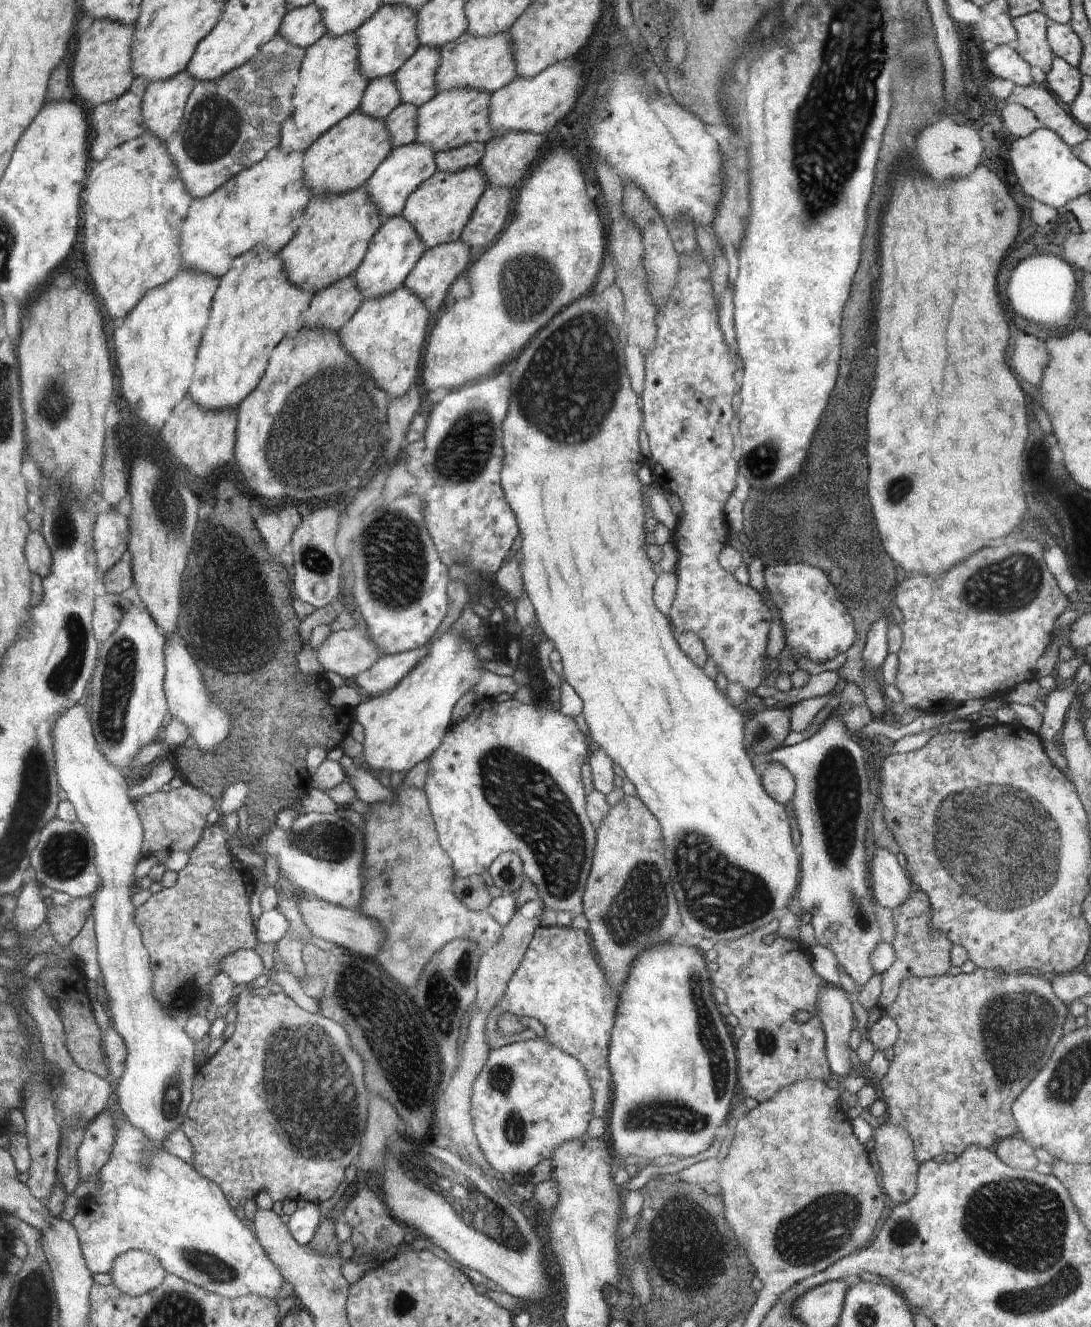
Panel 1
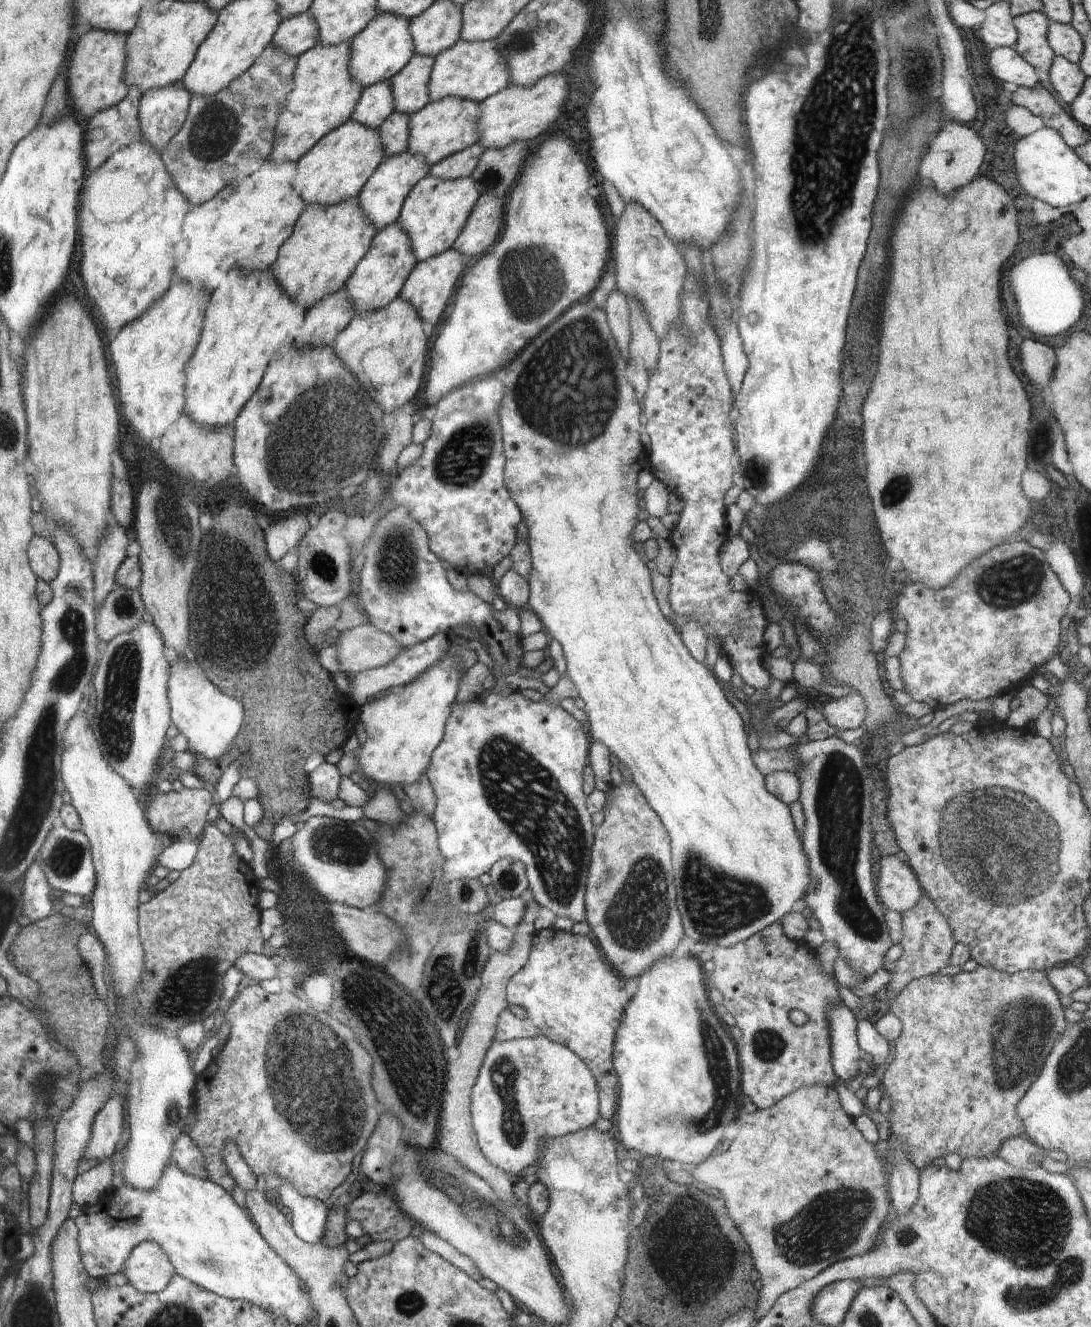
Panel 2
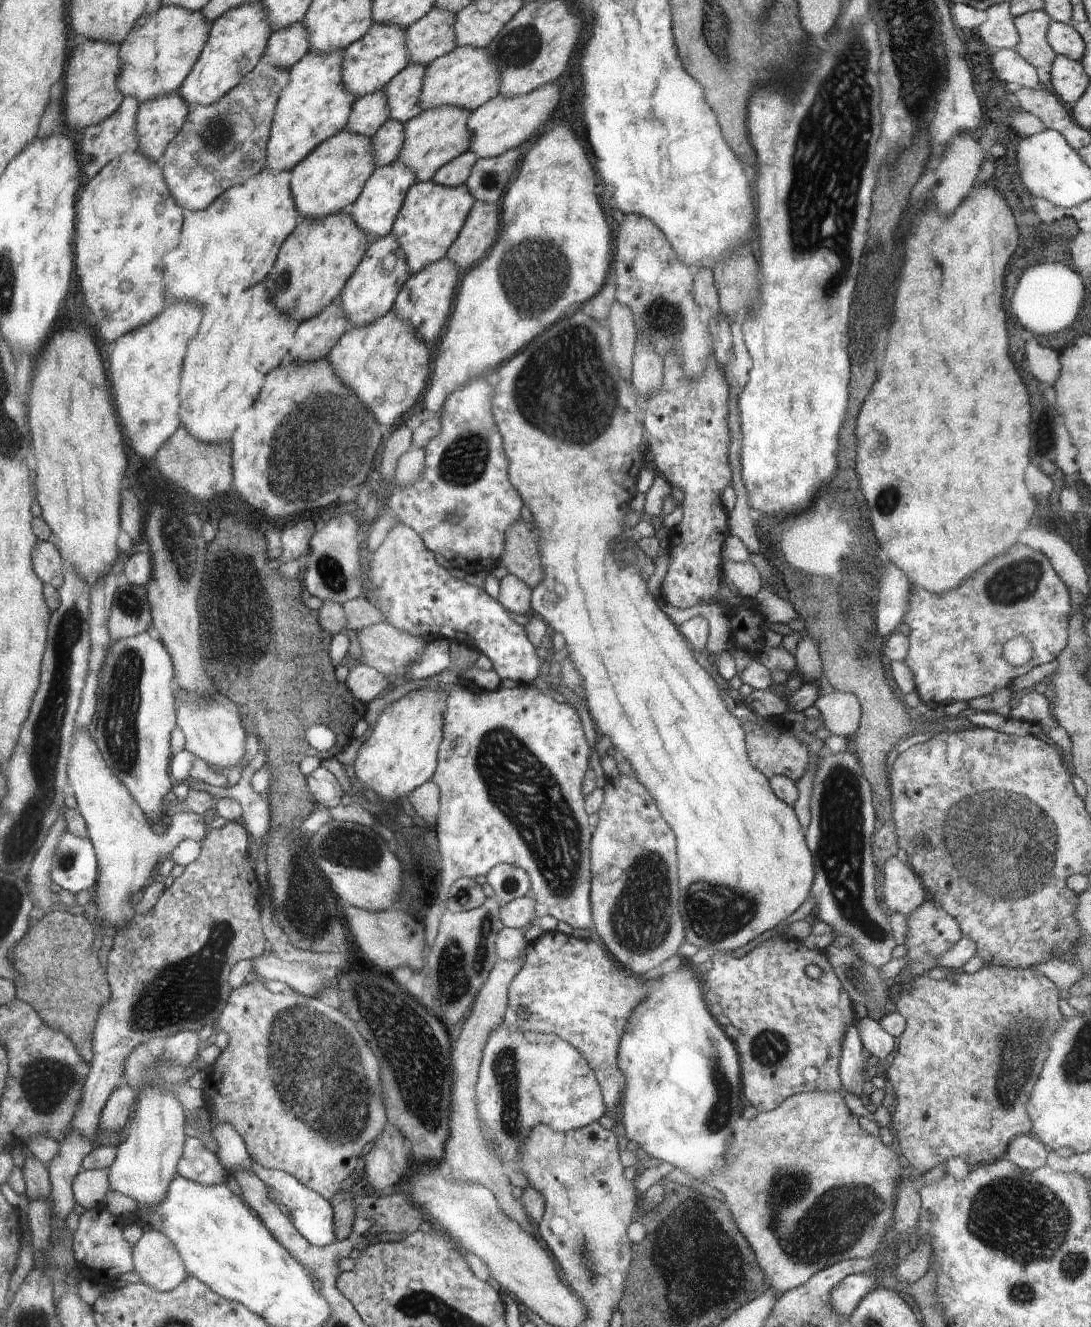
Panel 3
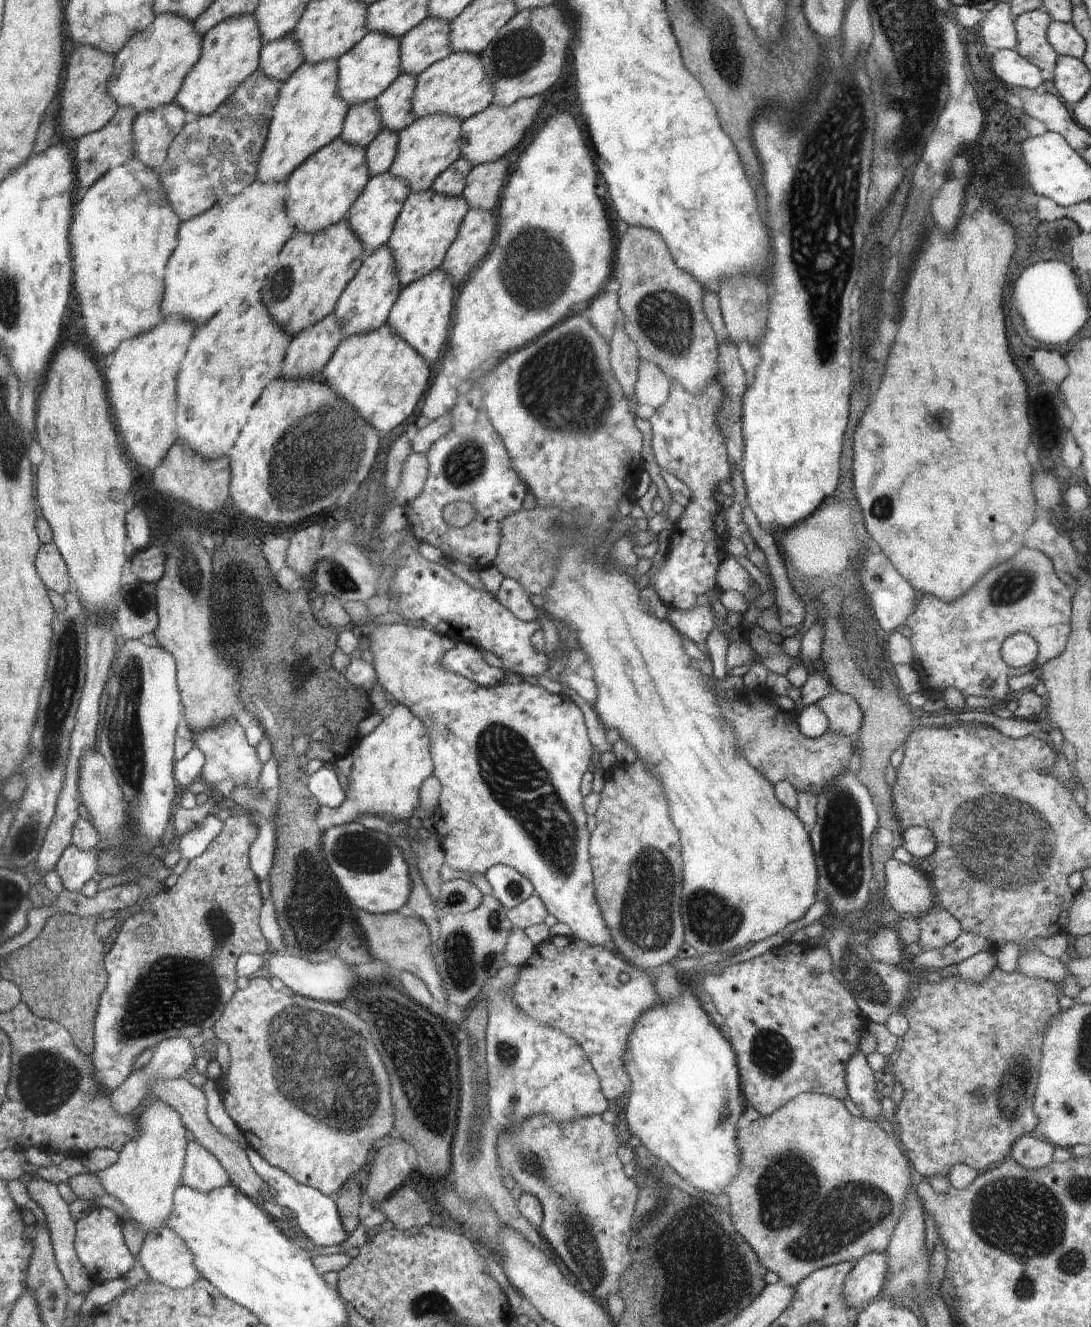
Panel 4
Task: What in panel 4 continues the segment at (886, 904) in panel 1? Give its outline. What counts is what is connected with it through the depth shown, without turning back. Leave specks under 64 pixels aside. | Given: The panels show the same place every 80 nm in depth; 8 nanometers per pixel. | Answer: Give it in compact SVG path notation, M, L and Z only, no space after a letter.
M894 857L885 862L885 895L892 908L906 918L939 907L927 876Z

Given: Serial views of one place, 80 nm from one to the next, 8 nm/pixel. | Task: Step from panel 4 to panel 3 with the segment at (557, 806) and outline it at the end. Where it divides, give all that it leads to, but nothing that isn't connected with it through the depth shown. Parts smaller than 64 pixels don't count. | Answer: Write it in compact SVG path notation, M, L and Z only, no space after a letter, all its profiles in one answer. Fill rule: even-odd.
M386 622L361 628L355 635L361 650L361 657L355 663L360 662L362 665L378 669L385 676L388 675L393 680L390 689L397 685L396 682L406 682L403 676L409 675L409 668L421 659L425 648L430 644L430 639L413 637L410 633L394 628ZM458 683L447 685L449 688L449 697L447 698L447 707L444 714L444 738L440 744L437 755L437 768L432 778L440 789L439 796L439 813L437 816L438 852L442 858L442 867L439 871L440 883L438 884L439 893L434 904L428 906L425 916L422 919L425 927L424 938L426 945L429 947L434 945L441 916L448 910L447 900L449 886L462 877L486 876L497 864L508 863L523 868L529 875L531 882L531 896L520 897L516 900L507 902L501 906L499 917L504 927L513 929L528 928L538 919L535 915L534 905L546 904L548 912L554 916L556 920L567 922L572 928L588 928L592 930L592 911L589 901L589 892L591 889L591 864L590 864L590 824L588 824L588 816L584 812L584 796L580 788L584 788L585 772L588 771L588 760L590 760L590 746L584 738L582 732L582 724L578 720L578 714L574 712L574 708L569 704L563 704L555 700L549 691L538 692L526 685L519 684L515 688L498 687L495 691L478 692L474 694L474 690L467 690Z

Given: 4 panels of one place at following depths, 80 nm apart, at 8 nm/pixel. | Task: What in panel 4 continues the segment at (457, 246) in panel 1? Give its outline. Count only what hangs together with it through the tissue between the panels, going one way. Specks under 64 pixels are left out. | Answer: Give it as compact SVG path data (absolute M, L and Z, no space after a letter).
M441 266L421 279L401 289L400 298L393 304L387 319L388 326L399 336L410 343L432 366L440 358L444 342L448 342L448 322L452 314L452 277Z

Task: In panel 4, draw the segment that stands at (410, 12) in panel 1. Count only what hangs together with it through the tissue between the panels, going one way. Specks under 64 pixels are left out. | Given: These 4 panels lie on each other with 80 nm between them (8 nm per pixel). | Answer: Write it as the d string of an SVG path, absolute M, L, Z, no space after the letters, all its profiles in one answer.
M370 31L352 50L339 56L339 95L350 105L377 99L401 74L401 39L388 33Z

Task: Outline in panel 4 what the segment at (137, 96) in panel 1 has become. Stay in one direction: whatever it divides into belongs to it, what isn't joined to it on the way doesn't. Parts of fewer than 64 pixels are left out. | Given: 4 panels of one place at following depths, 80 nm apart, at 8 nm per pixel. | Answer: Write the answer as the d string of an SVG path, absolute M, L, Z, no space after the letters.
M130 105L120 106L117 114L106 123L105 127L77 140L77 175L81 193L92 187L110 167L123 165L133 158L135 154L133 123L136 116L135 110Z

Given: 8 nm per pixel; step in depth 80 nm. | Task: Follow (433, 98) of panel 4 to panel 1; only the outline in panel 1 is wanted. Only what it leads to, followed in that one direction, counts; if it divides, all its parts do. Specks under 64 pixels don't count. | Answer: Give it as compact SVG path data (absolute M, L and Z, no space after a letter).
M468 30L440 48L441 64L437 68L438 92L455 88L487 90L490 94L518 77L513 41L507 31L497 35L474 36Z

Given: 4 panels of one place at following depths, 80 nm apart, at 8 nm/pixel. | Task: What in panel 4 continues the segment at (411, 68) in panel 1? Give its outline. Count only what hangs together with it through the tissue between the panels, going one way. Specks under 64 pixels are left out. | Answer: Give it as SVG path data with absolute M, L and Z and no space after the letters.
M402 73L390 84L384 94L375 99L381 116L381 126L399 133L412 124L418 116L413 108L418 76Z

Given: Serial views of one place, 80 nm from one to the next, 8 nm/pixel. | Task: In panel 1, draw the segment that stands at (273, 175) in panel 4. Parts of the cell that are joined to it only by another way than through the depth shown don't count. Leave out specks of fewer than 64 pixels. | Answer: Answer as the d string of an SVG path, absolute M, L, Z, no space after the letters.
M355 32L334 36L326 33L305 50L301 80L294 98L288 102L292 111L282 124L281 149L284 152L308 150L329 128L359 110L369 78L361 72L360 49Z

